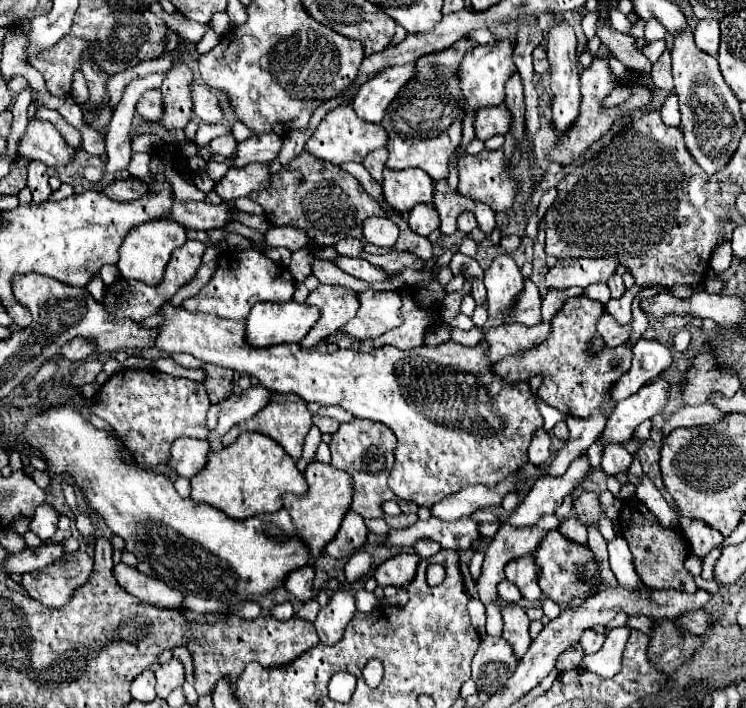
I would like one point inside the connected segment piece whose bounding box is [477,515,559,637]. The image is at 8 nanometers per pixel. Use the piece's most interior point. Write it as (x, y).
(508, 544)

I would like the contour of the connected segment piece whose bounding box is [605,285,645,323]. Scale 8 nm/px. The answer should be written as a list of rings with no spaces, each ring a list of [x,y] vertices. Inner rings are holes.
[[[633,285],[629,289],[625,289],[625,293],[619,297],[619,299],[609,299],[609,303],[605,305],[605,309],[619,321],[619,323],[629,323],[631,321],[631,303],[633,303],[633,297],[643,291],[645,287],[641,285]]]

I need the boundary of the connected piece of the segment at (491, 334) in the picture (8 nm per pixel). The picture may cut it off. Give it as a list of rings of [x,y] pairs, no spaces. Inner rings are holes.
[[[507,323],[505,327],[495,327],[485,333],[489,341],[489,359],[493,363],[501,361],[509,355],[519,355],[521,351],[529,351],[531,347],[541,345],[549,337],[551,323],[539,323],[537,327],[525,327],[521,323]]]

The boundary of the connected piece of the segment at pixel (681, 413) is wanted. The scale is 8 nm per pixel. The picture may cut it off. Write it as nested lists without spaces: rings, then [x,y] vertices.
[[[709,403],[703,405],[693,405],[693,407],[681,407],[677,409],[663,425],[663,433],[671,433],[675,427],[693,427],[693,425],[703,425],[703,423],[713,423],[719,421],[721,415],[719,411],[715,411],[713,407],[709,407]]]

